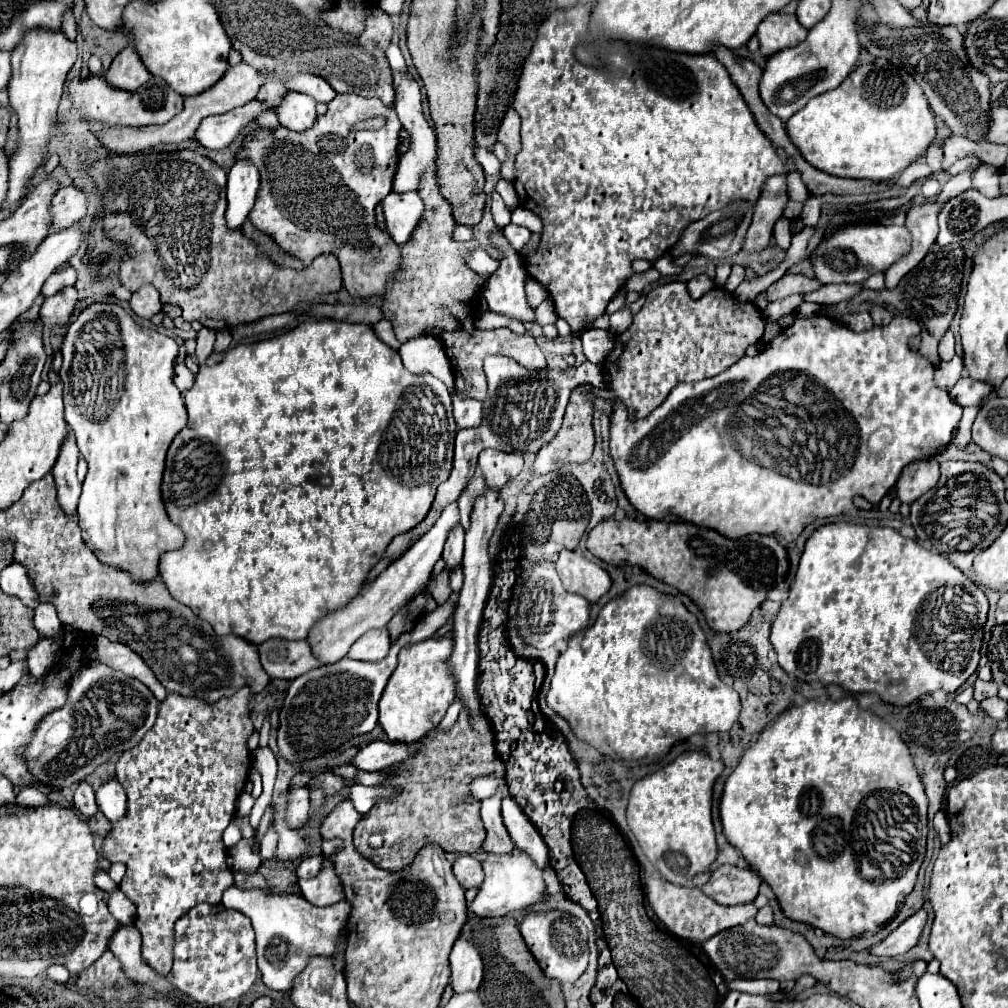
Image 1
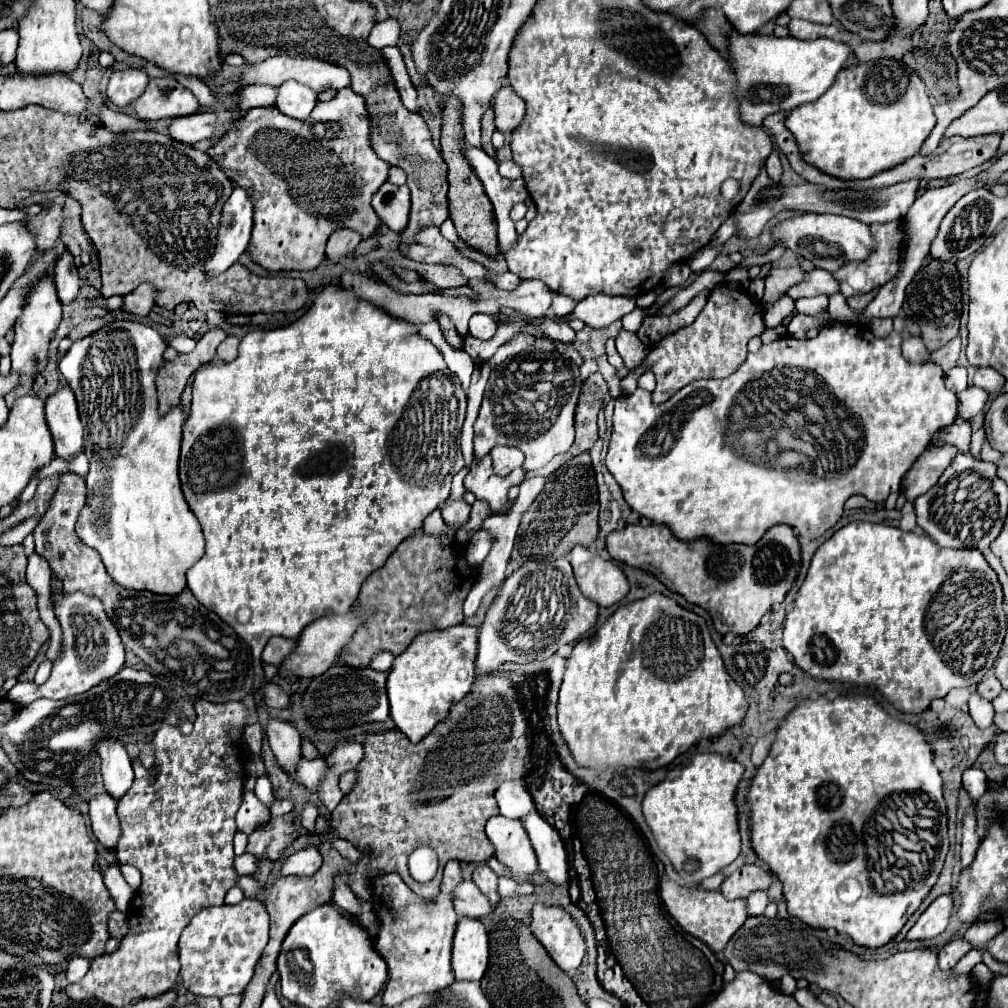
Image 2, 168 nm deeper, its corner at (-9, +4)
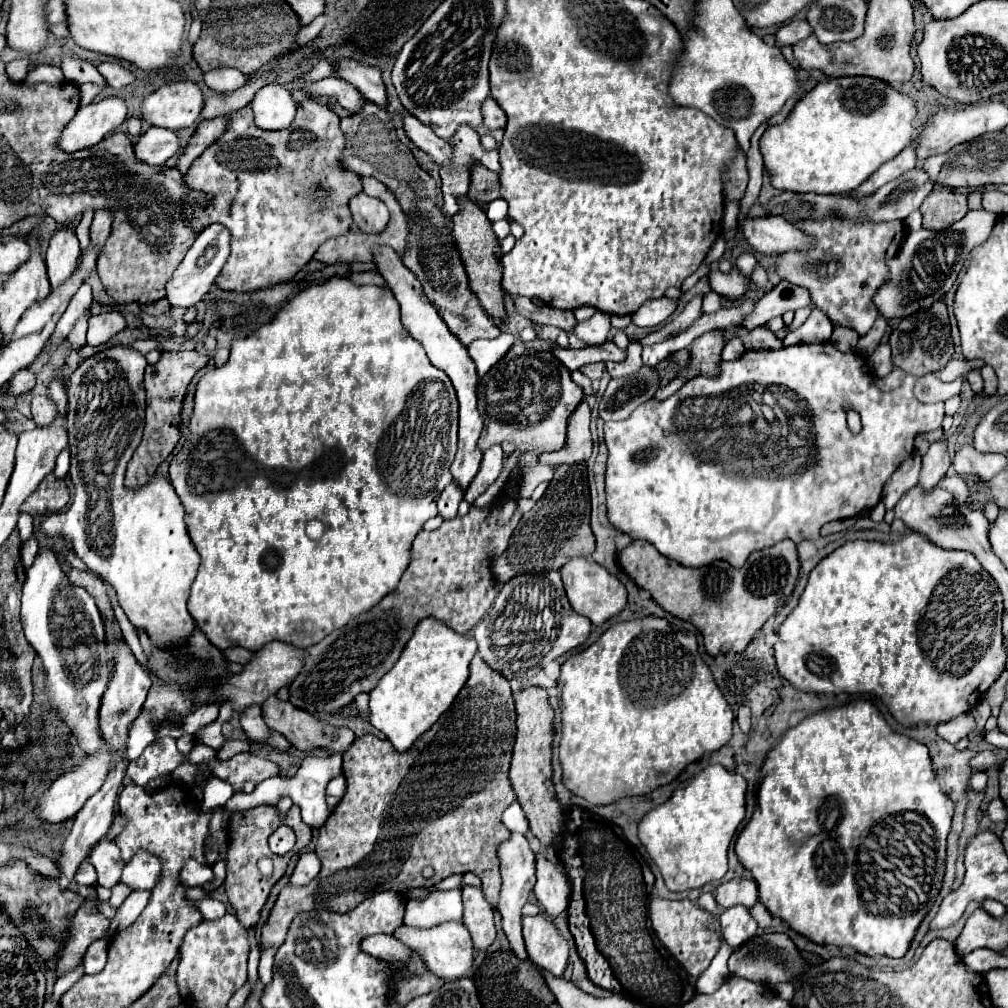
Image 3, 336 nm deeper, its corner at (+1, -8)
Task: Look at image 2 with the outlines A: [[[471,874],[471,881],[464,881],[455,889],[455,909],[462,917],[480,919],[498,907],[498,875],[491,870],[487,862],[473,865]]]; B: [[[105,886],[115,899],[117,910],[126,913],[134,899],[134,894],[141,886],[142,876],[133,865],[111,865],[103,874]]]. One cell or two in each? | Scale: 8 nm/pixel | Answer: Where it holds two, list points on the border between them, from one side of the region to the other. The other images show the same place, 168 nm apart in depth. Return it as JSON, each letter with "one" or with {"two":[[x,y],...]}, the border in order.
{"A":{"two":[[473,880],[474,884],[490,901],[493,910]]},"B":{"two":[[120,866],[120,873],[124,881],[134,892]]}}

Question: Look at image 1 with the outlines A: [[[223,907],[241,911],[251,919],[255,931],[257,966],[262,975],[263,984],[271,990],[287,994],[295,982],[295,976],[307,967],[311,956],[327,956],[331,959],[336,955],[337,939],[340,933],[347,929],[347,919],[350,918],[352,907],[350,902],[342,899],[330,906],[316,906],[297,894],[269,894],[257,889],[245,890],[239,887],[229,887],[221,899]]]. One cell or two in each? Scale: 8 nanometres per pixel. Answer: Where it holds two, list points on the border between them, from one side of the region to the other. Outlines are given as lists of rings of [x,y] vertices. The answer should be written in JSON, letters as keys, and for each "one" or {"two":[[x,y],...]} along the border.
{"A":"one"}

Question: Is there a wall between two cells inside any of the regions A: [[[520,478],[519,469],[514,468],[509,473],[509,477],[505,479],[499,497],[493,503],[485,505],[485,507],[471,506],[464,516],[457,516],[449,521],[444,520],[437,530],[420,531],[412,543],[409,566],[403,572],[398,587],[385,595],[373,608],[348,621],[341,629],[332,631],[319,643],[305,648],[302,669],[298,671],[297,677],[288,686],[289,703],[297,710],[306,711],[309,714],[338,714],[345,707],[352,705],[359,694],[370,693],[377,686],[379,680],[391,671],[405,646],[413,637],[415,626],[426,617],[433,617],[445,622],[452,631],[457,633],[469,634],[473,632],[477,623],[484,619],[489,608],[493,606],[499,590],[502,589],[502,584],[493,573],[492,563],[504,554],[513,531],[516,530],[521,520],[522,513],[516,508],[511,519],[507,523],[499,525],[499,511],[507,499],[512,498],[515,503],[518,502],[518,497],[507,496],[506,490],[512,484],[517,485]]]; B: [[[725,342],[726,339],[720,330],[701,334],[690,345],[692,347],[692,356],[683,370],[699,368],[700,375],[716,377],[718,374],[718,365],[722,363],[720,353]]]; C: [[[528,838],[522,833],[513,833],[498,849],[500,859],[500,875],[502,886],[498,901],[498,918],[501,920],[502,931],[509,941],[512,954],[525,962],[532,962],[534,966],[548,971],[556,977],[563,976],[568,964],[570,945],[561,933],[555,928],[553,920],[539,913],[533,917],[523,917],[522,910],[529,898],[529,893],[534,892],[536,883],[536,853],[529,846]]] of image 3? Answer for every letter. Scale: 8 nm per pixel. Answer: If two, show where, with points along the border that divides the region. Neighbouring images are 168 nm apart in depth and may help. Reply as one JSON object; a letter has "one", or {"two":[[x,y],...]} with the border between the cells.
{"A":"one","B":"one","C":{"two":[[522,916],[521,935],[526,955],[530,961]]}}

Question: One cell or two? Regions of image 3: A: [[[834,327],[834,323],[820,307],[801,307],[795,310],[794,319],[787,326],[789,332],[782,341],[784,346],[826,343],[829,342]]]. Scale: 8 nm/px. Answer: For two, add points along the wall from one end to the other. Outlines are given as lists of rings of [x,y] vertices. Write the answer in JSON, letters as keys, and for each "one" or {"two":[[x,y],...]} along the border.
{"A":{"two":[[813,305],[807,318],[794,330],[789,331]]}}

